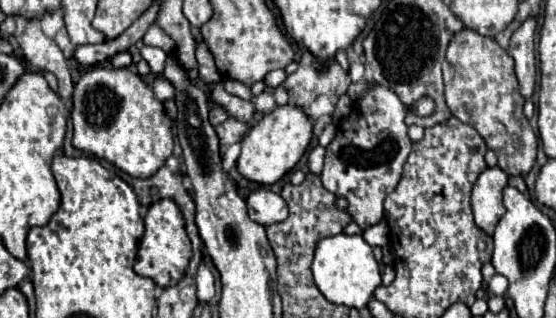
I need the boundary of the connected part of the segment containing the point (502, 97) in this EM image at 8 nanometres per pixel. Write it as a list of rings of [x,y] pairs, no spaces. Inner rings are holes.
[[[469,28],[453,34],[443,60],[445,98],[453,116],[473,126],[499,156],[499,166],[509,174],[527,174],[535,164],[537,136],[523,114],[525,98],[519,94],[513,58],[493,38],[475,34]]]

